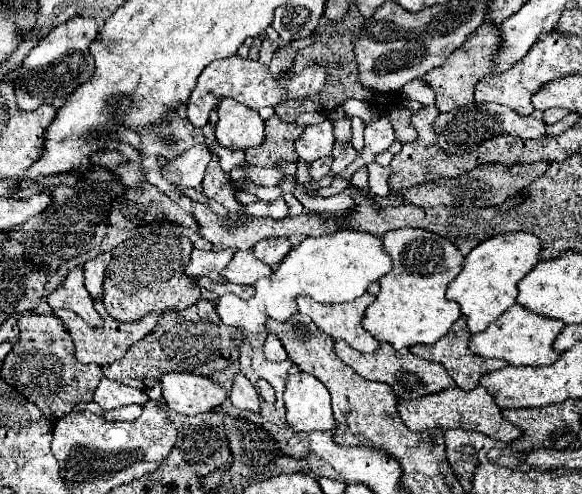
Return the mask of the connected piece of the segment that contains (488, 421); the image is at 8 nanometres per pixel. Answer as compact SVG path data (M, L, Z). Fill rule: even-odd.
M476 386L474 390L460 390L460 388L448 388L438 394L428 394L416 400L400 400L398 402L398 414L402 422L412 430L412 432L422 432L428 428L440 428L440 430L450 430L450 428L462 428L462 430L474 430L482 432L494 440L502 442L512 442L522 436L522 430L514 428L510 422L506 422L500 414L500 408L492 400L492 396L486 392L484 386Z

